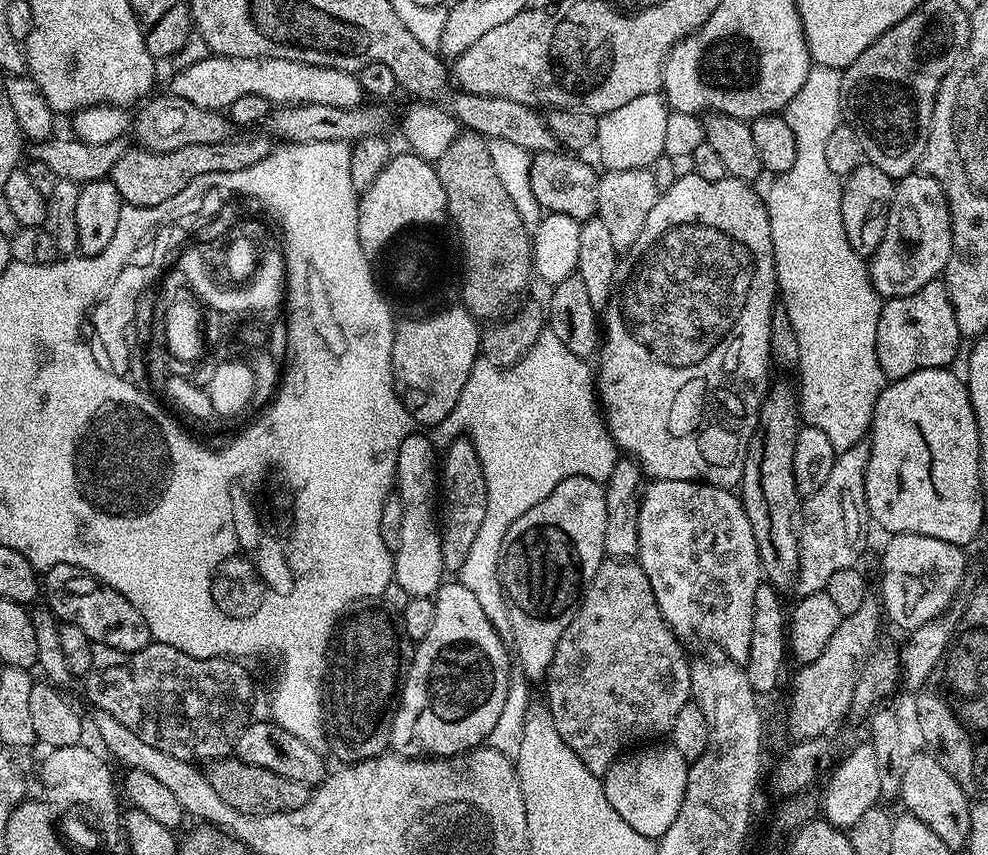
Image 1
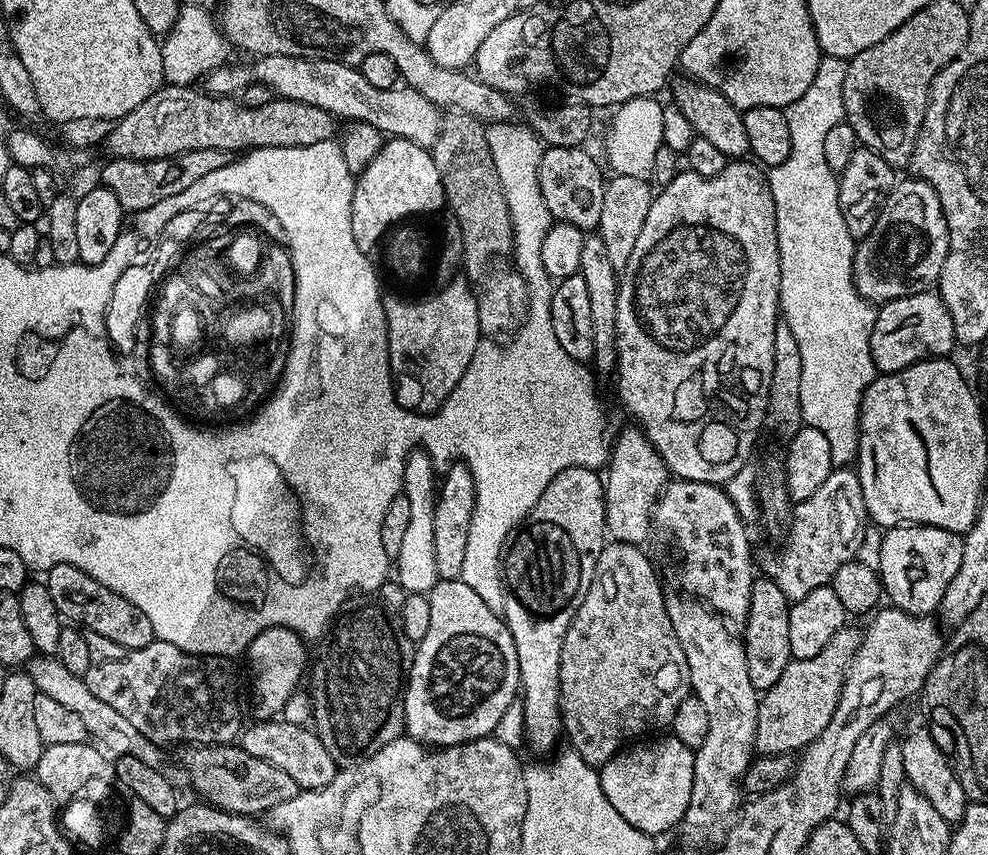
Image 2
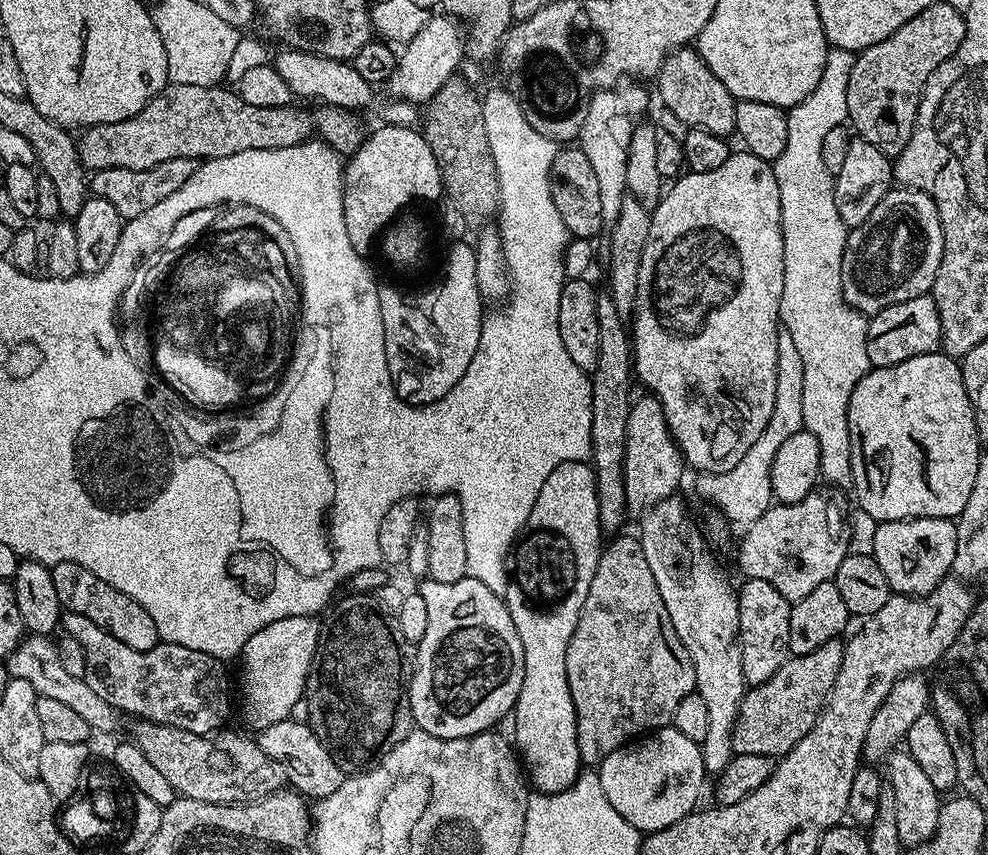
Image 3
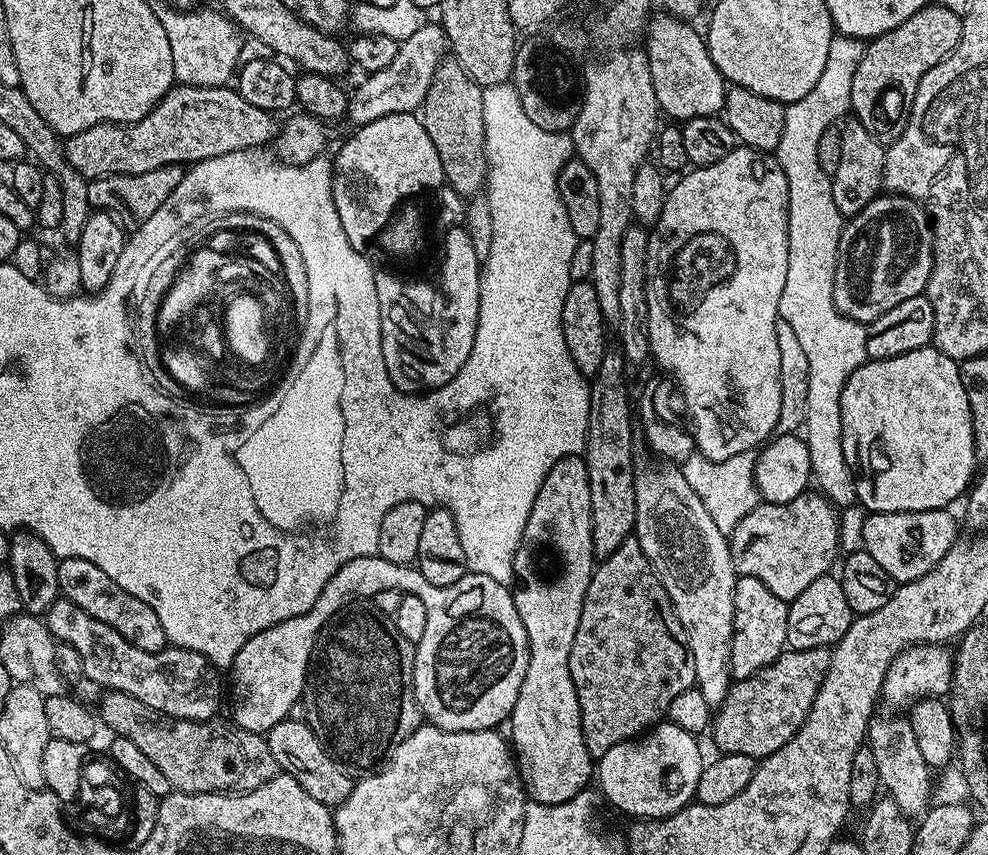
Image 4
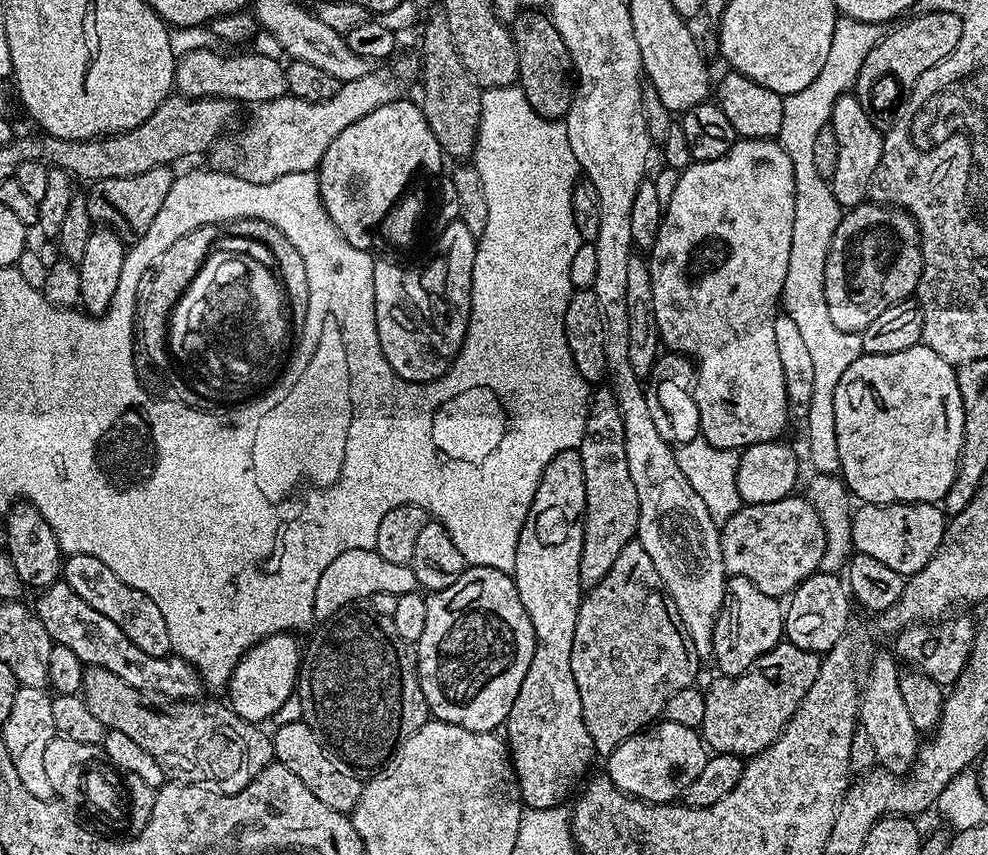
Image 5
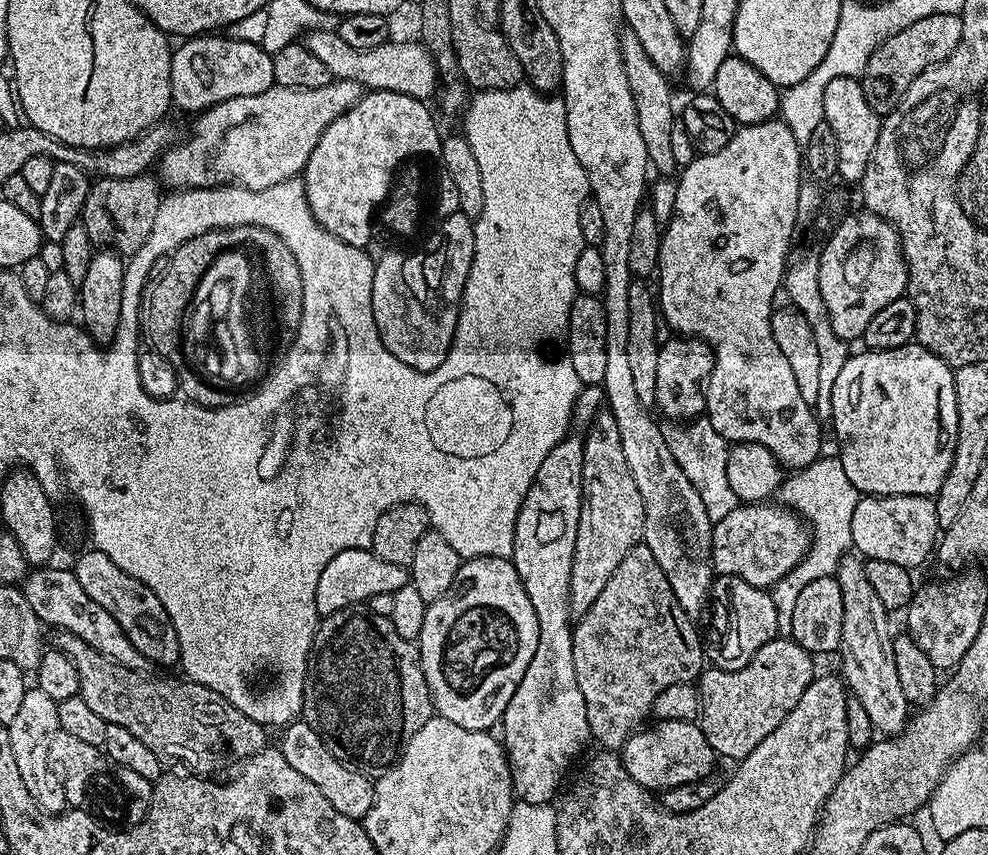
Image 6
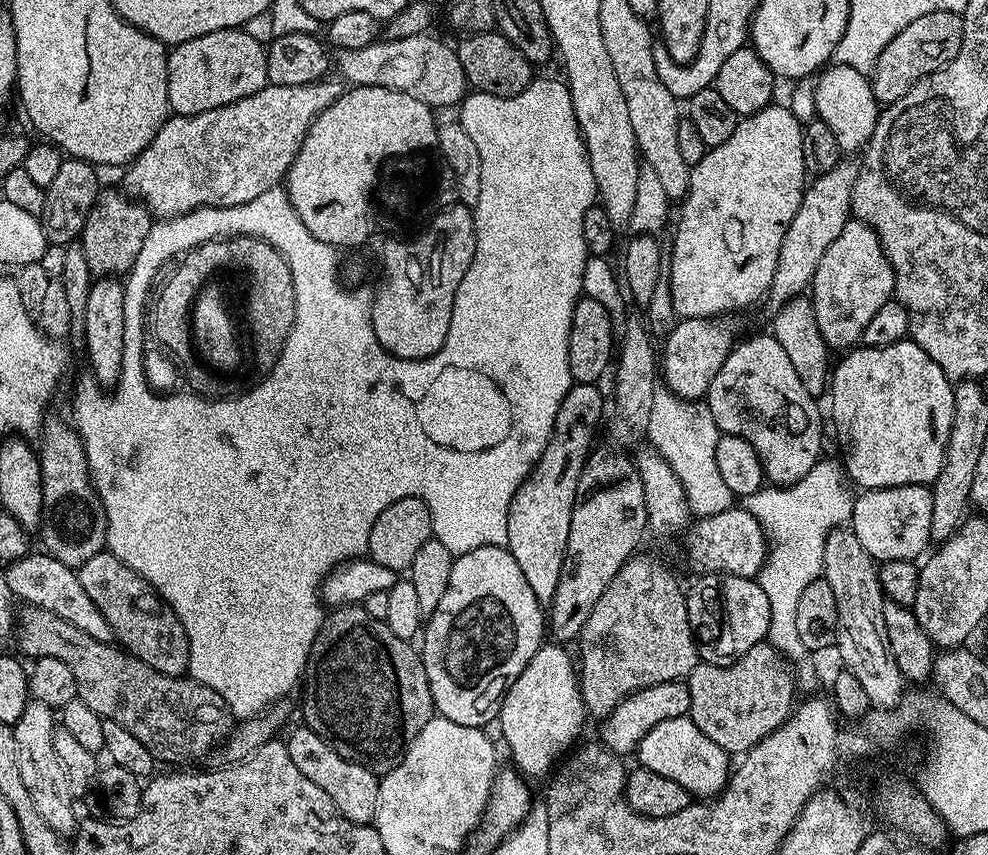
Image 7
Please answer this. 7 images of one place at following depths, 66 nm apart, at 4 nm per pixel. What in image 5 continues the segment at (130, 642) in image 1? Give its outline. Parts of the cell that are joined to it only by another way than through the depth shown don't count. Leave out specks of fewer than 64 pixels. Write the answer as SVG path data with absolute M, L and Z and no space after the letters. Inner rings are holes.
M74 554L68 556L62 564L63 583L78 594L78 598L83 598L85 602L90 602L94 610L102 610L138 650L146 650L146 654L151 656L166 656L172 652L170 634L166 630L166 618L162 610L158 610L158 605L153 602L142 590L134 590L134 586L126 586L110 566L105 566L103 562L98 562L98 558L90 558L90 554Z

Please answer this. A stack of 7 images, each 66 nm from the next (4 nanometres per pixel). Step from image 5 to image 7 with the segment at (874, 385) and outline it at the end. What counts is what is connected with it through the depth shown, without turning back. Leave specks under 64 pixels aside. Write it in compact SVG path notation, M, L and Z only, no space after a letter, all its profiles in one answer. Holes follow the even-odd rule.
M905 338L896 344L882 346L881 348L860 346L855 350L849 351L845 356L848 357L837 368L835 365L834 371L831 373L830 396L832 392L832 420L836 423L837 430L848 439L848 445L844 448L844 456L842 455L842 464L846 469L847 479L853 485L856 483L857 489L860 490L893 488L894 486L906 486L907 484L927 484L931 486L942 470L942 462L944 461L946 446L950 438L950 426L954 418L953 381L948 379L947 374L942 370L942 366L938 366L938 362L934 362L934 358L930 358L930 354L926 354L926 350L922 350L911 338Z

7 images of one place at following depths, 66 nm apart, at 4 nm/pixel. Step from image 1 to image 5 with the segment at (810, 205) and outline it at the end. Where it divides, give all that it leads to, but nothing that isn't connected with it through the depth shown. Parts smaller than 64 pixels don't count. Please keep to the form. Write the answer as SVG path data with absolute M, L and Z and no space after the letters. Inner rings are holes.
M840 16L834 26L834 38L830 41L830 51L826 54L826 63L818 70L818 78L806 86L806 90L798 90L798 94L784 97L782 110L782 130L778 137L780 145L790 154L790 166L794 166L794 238L790 242L790 266L786 266L786 282L782 308L787 316L794 318L802 339L809 349L810 359L814 365L814 394L810 397L810 410L806 417L808 423L808 460L812 463L812 472L816 474L836 474L840 470L838 458L838 430L834 430L834 390L846 370L850 370L850 362L854 362L864 352L859 332L838 330L830 318L830 306L826 306L826 258L830 254L830 246L834 234L838 230L838 222L842 215L840 204L834 198L829 177L818 174L814 163L814 141L818 138L818 130L829 127L832 119L832 107L840 95L855 89L858 70L862 70L862 62L866 62L866 54L874 50L882 35L881 25L858 22L849 16Z

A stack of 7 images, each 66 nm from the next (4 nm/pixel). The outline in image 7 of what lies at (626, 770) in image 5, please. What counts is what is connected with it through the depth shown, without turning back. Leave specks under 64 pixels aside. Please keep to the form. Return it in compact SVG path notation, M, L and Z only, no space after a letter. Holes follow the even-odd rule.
M688 716L670 718L666 722L658 722L646 738L642 738L638 749L639 767L649 768L662 778L674 778L678 786L686 786L696 798L715 798L724 791L726 785L726 771L724 772L724 760L726 754L718 742L710 742L698 726Z

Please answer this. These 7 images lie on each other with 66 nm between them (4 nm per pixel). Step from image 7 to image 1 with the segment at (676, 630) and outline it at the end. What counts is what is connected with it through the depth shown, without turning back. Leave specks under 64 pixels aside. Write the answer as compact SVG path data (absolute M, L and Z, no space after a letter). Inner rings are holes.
M611 558L600 563L594 578L584 589L580 606L577 608L570 626L566 626L566 630L562 630L562 638L558 638L558 650L554 650L554 660L550 662L547 677L542 684L545 694L548 695L548 700L546 699L548 713L552 715L552 721L562 738L562 742L566 742L566 746L570 746L570 750L574 750L574 754L578 754L578 758L582 758L582 766L586 766L586 770L603 774L607 772L608 767L614 761L620 759L625 750L631 749L641 742L663 737L660 736L663 732L664 735L671 733L674 717L678 714L678 710L682 710L684 704L689 703L692 694L690 660L689 657L684 657L684 652L686 652L685 647L676 639L676 635L668 629L668 624L662 618L662 614L658 610L658 602L654 598L654 592L650 590L650 582L644 571L640 569L639 563L635 559L614 560Z

